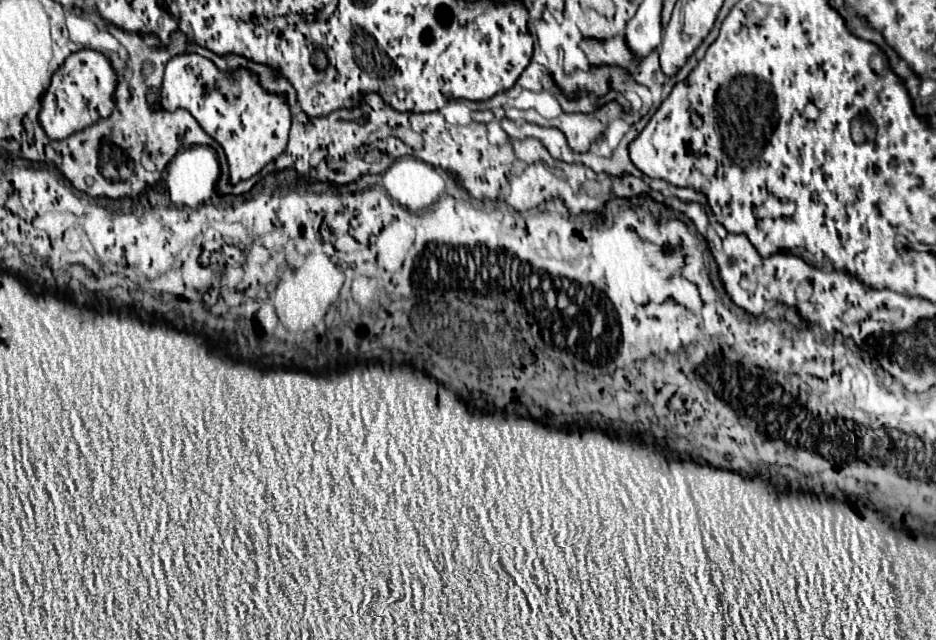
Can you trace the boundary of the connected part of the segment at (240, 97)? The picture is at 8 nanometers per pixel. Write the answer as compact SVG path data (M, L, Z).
M180 54L166 64L162 84L156 94L150 94L150 98L166 112L184 108L194 114L204 132L224 148L230 168L230 184L252 178L286 148L290 130L290 110L286 100L282 94L264 92L248 70L226 74L198 54Z

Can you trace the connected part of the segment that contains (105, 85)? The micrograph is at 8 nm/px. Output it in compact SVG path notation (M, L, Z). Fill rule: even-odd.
M80 50L70 54L64 64L54 72L50 86L42 94L42 108L38 114L40 126L46 136L52 140L68 138L72 132L94 124L98 118L108 116L114 108L114 90L116 90L116 72L112 72L112 64L108 58L96 50Z

